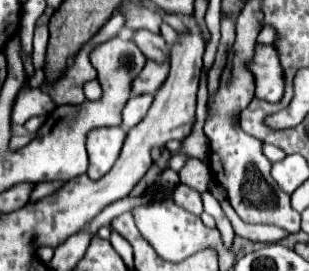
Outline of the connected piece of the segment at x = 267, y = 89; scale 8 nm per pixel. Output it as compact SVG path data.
M255 44L255 54L245 66L255 78L255 98L277 104L283 98L285 72L273 44Z

